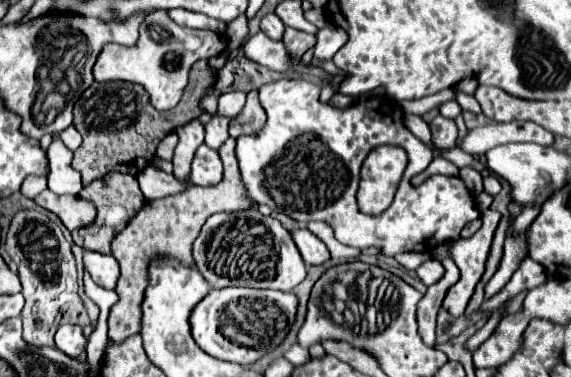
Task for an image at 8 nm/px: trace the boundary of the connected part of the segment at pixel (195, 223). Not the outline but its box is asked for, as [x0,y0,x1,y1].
[109,89,267,341]

